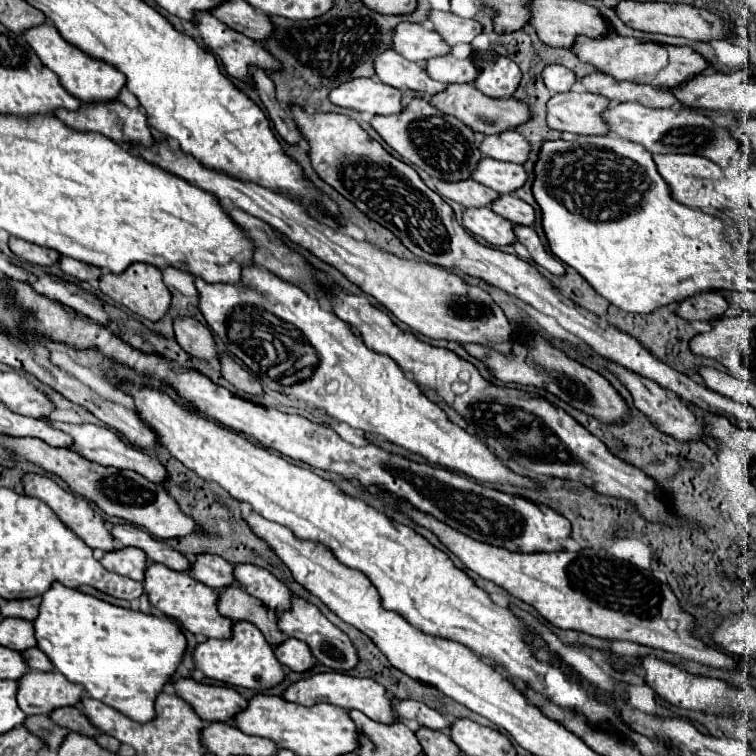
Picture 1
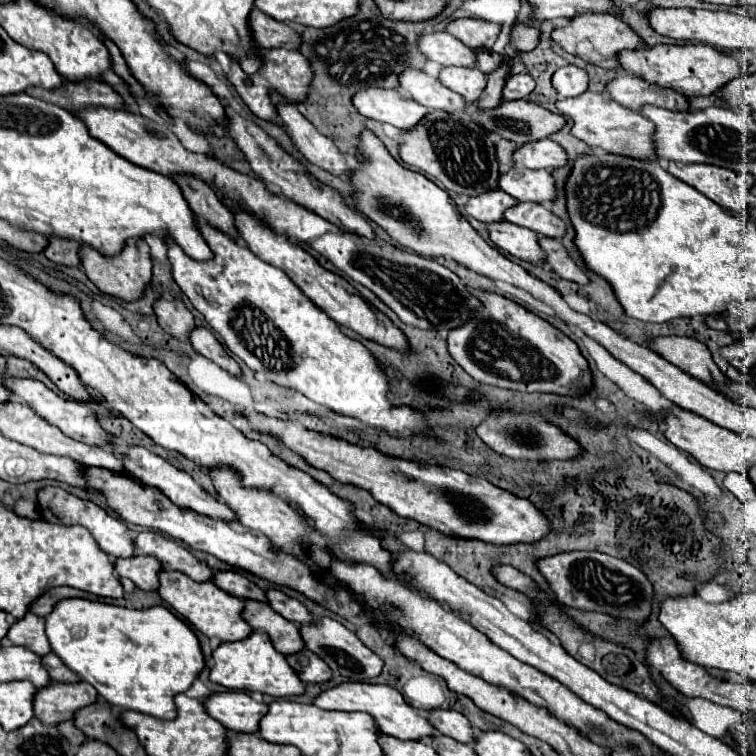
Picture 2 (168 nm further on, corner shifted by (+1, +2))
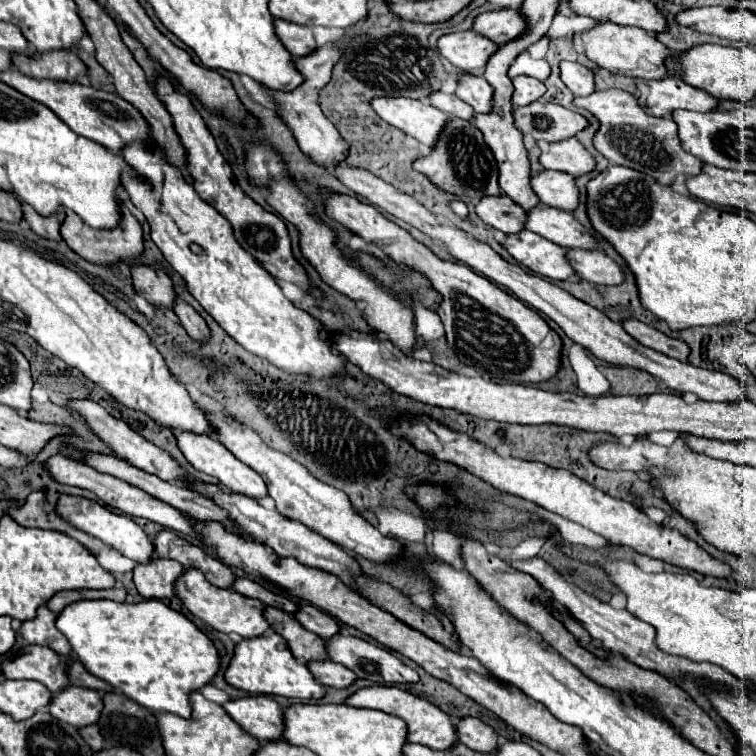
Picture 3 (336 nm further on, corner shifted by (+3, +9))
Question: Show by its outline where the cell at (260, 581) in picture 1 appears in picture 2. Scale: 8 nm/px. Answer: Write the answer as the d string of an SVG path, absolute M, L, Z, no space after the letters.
M269 587L265 591L267 595L267 603L279 613L283 615L287 621L293 621L293 623L309 623L313 617L311 613L305 609L303 603L299 603L297 599L289 597L287 593L283 593L281 589L275 589L275 587Z

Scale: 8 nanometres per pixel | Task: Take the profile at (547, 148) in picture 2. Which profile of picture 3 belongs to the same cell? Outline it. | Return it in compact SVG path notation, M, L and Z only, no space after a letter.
M577 138L549 144L549 150L543 152L539 160L547 170L565 172L575 178L589 174L595 168L595 158L583 148L583 144Z

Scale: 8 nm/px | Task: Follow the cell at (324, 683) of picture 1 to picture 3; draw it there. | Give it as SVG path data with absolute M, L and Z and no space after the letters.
M397 686L363 688L363 690L355 692L351 698L347 698L347 704L355 706L355 708L381 710L381 712L387 712L387 714L393 714L393 716L405 720L409 724L409 742L417 742L417 744L423 744L427 748L441 750L441 752L451 750L455 746L455 742L457 742L457 726L453 724L449 714L445 714L441 708L437 708L429 700L413 696L411 692L405 692L405 690L397 688Z

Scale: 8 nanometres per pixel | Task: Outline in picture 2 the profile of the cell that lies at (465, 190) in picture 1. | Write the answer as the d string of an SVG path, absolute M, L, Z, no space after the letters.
M489 189L483 195L469 197L465 211L483 223L489 223L489 221L501 221L503 211L513 205L515 205L515 199L511 199L511 195L507 195L501 189Z

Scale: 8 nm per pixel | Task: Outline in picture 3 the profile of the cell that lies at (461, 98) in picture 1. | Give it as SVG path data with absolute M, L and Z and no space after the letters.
M537 100L525 108L515 108L513 116L517 128L537 142L561 142L573 138L589 126L587 118L579 112L543 100Z

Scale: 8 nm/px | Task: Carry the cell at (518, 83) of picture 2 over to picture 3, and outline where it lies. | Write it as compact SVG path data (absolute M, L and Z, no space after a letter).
M529 76L513 78L513 88L513 106L527 106L545 94L545 84Z

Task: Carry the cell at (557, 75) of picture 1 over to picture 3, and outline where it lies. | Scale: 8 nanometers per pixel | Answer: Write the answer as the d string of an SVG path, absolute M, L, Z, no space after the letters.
M561 62L561 80L575 96L589 96L595 92L593 72L577 62Z

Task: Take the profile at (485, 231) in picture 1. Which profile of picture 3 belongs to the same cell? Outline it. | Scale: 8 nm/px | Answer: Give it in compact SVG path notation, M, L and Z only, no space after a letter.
M531 230L521 232L521 236L507 236L503 246L521 266L543 278L571 280L577 276L567 260L567 248L553 244Z

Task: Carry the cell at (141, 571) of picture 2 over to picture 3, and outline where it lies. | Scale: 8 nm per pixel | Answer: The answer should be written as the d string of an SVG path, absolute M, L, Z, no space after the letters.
M153 558L149 564L137 564L133 570L133 582L143 598L171 598L175 596L175 582L185 572L179 562Z

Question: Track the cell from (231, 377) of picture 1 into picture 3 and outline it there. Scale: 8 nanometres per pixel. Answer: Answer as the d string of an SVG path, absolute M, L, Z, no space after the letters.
M179 296L175 298L173 312L177 314L181 326L187 330L187 334L191 338L195 338L195 340L207 340L209 338L209 328L205 324L205 320L185 300L181 300Z

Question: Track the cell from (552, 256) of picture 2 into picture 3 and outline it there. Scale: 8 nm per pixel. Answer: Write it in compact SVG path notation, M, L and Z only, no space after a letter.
M569 250L569 260L575 272L591 282L591 284L605 284L617 286L625 282L625 272L617 262L613 262L603 252L583 252L583 250Z

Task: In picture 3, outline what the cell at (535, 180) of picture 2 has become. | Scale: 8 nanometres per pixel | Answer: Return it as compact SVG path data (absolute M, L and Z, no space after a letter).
M543 170L539 176L531 178L531 184L545 206L559 208L565 212L575 212L575 208L579 206L579 188L573 176Z

